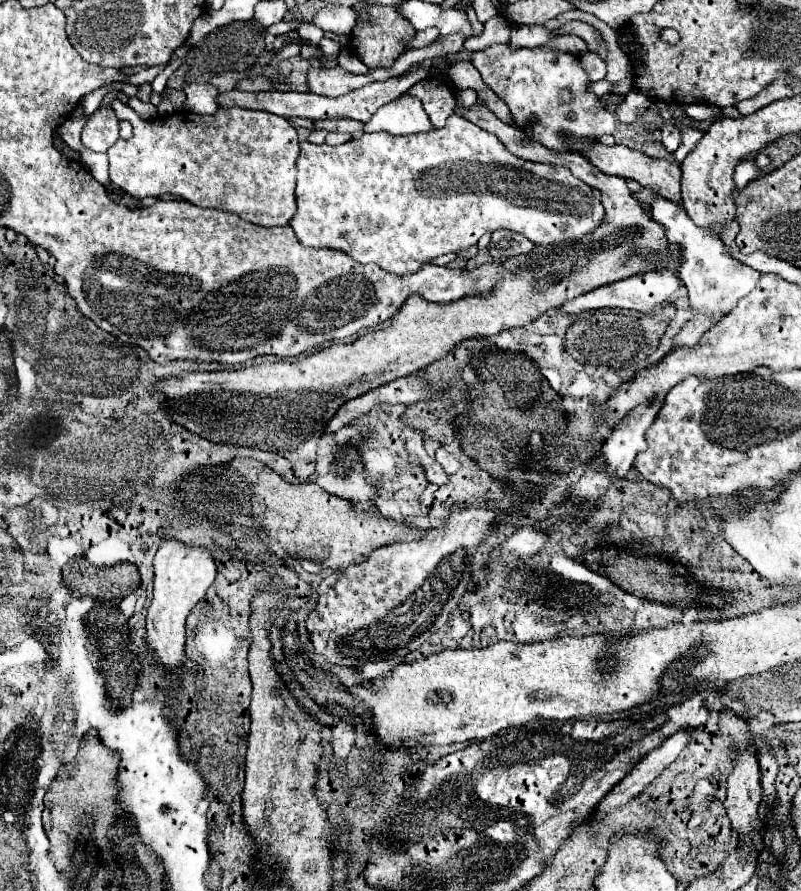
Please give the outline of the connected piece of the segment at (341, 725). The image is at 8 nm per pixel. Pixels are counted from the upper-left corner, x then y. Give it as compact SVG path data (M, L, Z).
M347 718L339 720L337 726L333 728L331 744L333 744L335 760L345 758L351 752L351 748L355 746L355 726L353 726L353 722L349 722Z

